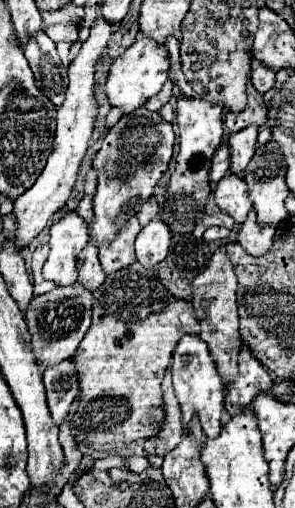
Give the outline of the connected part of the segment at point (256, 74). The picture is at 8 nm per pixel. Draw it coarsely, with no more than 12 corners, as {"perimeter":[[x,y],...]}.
{"perimeter":[[256,64],[252,84],[268,92],[276,82],[276,72]]}

